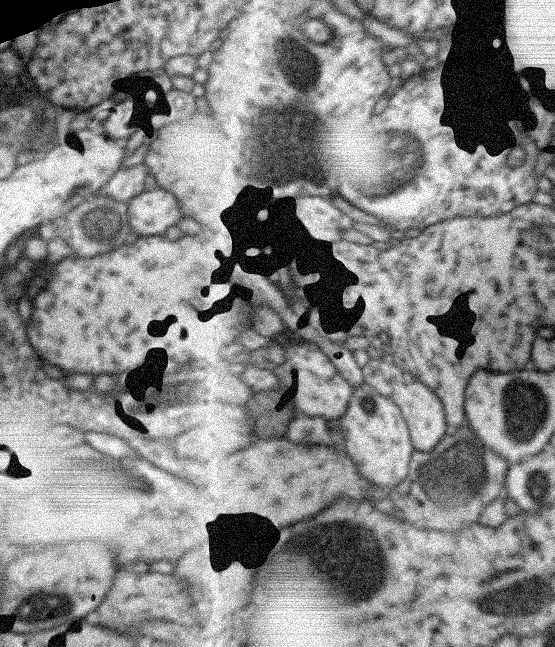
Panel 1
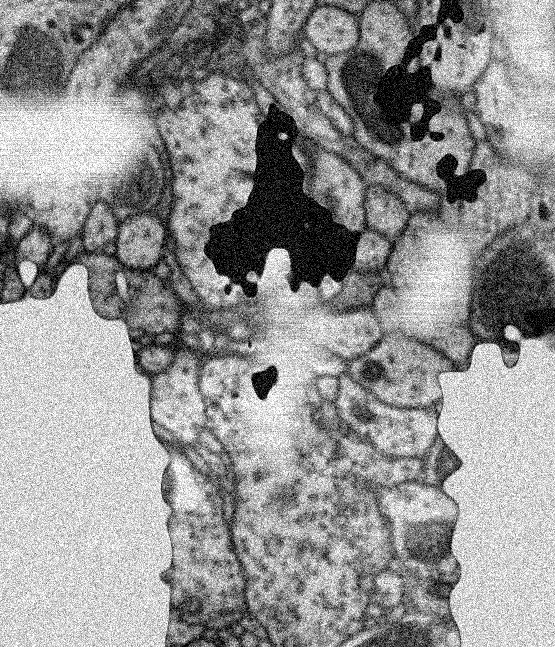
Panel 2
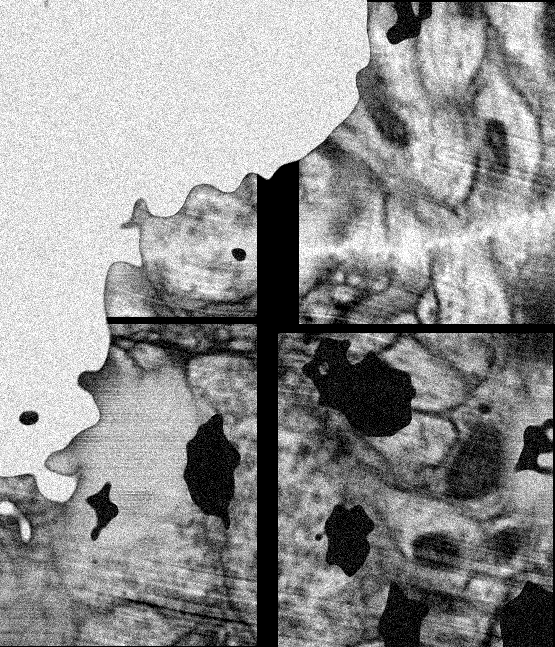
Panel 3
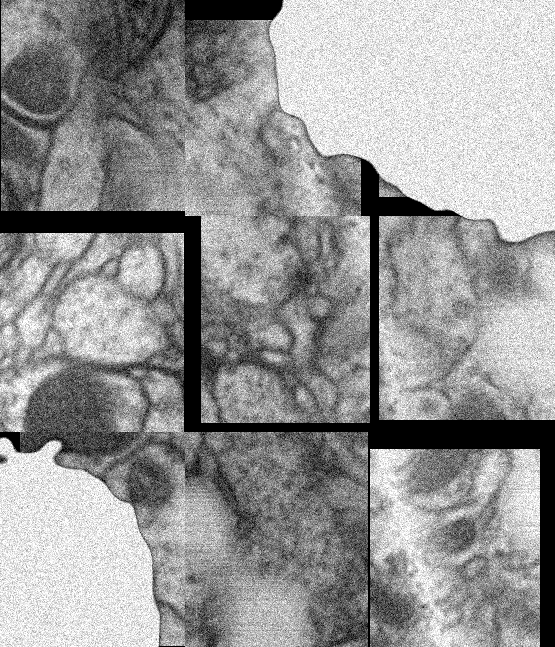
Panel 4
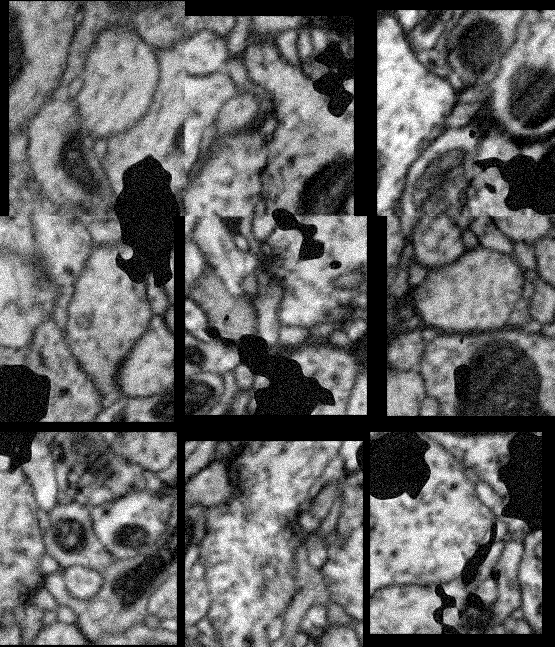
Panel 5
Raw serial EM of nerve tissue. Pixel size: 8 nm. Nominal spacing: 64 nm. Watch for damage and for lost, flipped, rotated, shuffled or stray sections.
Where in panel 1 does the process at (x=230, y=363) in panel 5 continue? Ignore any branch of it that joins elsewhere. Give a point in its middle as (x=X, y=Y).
(x=377, y=434)

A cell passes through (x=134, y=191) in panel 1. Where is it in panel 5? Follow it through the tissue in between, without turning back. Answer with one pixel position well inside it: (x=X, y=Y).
(x=490, y=237)

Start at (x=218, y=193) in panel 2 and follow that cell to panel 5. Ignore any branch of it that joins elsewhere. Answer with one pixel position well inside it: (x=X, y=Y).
(x=324, y=177)

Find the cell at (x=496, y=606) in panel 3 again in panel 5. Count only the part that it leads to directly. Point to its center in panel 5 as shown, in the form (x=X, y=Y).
(x=84, y=583)

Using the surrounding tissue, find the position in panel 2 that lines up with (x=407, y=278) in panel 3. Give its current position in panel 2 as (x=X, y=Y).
(x=361, y=277)

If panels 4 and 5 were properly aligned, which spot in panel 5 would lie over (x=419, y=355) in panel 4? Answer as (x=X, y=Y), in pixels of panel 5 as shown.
(x=126, y=364)

